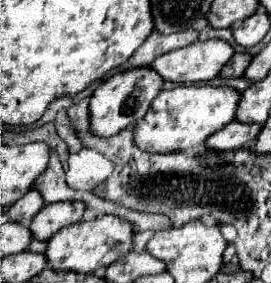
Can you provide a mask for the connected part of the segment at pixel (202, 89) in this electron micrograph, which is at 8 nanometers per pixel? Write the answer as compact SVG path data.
M177 86L163 90L151 104L143 122L135 126L135 144L147 152L173 152L199 146L207 136L235 120L239 92L229 86Z

